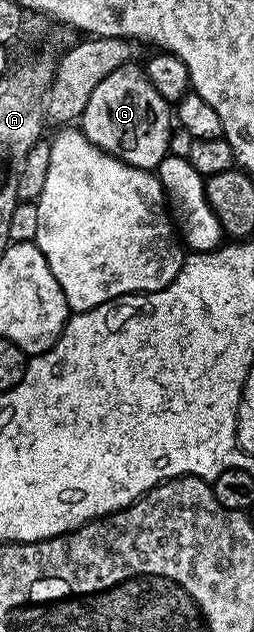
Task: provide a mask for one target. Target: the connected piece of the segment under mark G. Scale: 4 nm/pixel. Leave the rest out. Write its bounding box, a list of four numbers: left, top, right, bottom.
[82,62,226,253]

